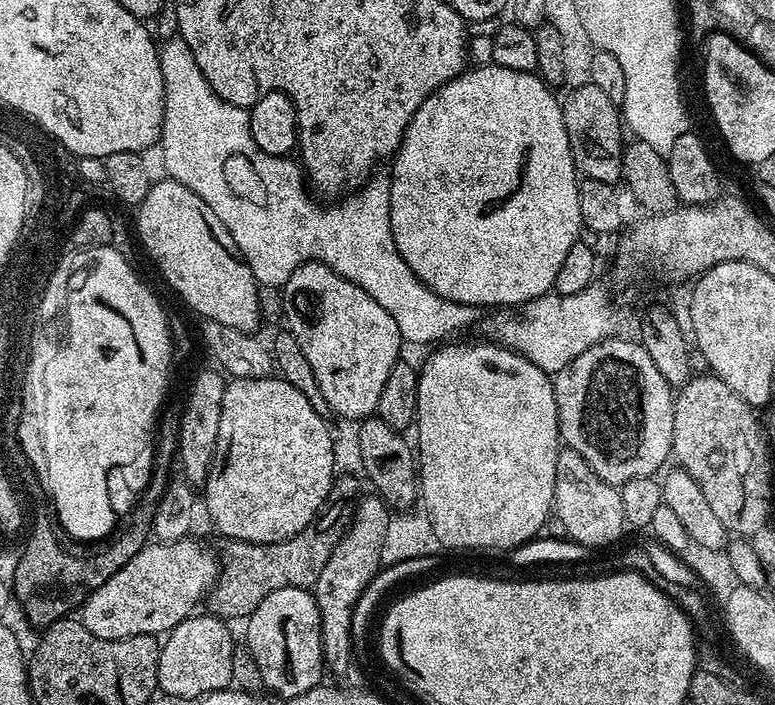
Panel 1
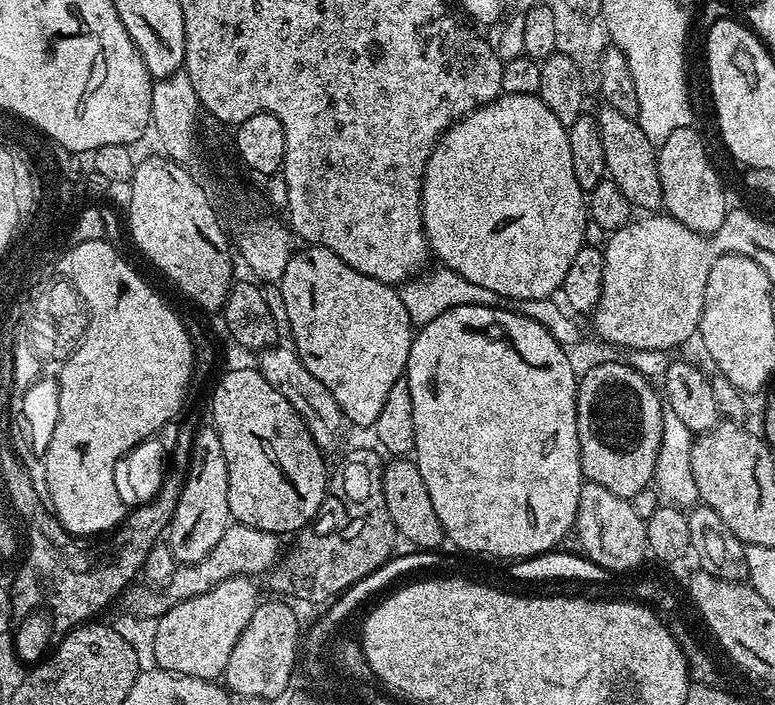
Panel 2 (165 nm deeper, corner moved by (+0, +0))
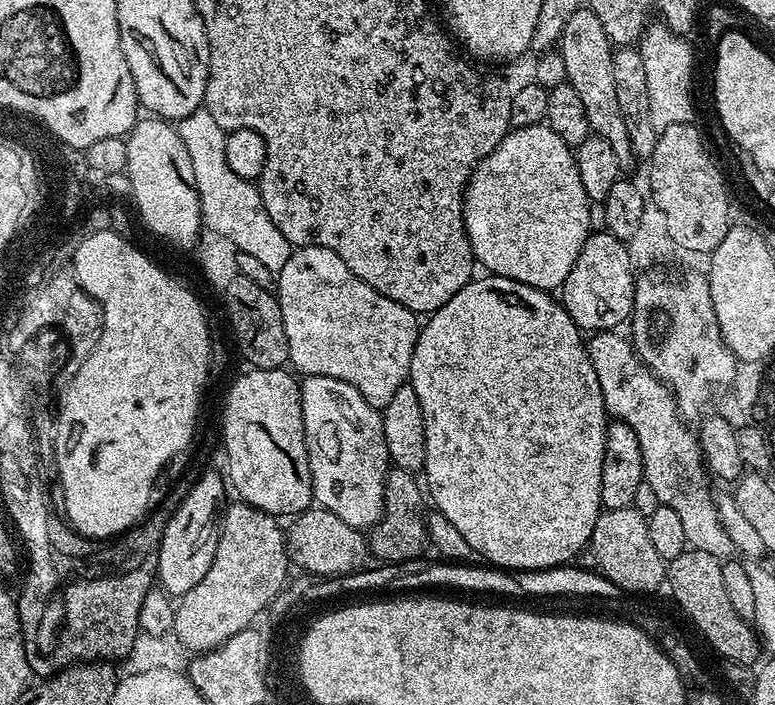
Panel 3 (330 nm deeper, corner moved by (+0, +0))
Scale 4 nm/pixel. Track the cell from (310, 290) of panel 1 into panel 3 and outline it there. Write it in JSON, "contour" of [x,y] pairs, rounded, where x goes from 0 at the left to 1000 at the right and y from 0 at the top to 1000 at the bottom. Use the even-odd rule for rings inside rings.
{"contour":[[[409,346],[383,350],[359,387],[354,414],[361,427],[364,462],[369,462],[372,516],[388,535],[425,533],[452,542],[452,548],[457,548],[457,553],[486,582],[493,582],[498,570],[508,565],[514,548],[524,543],[539,475],[538,444],[472,406],[472,400],[458,391],[431,355],[421,355]]]}

